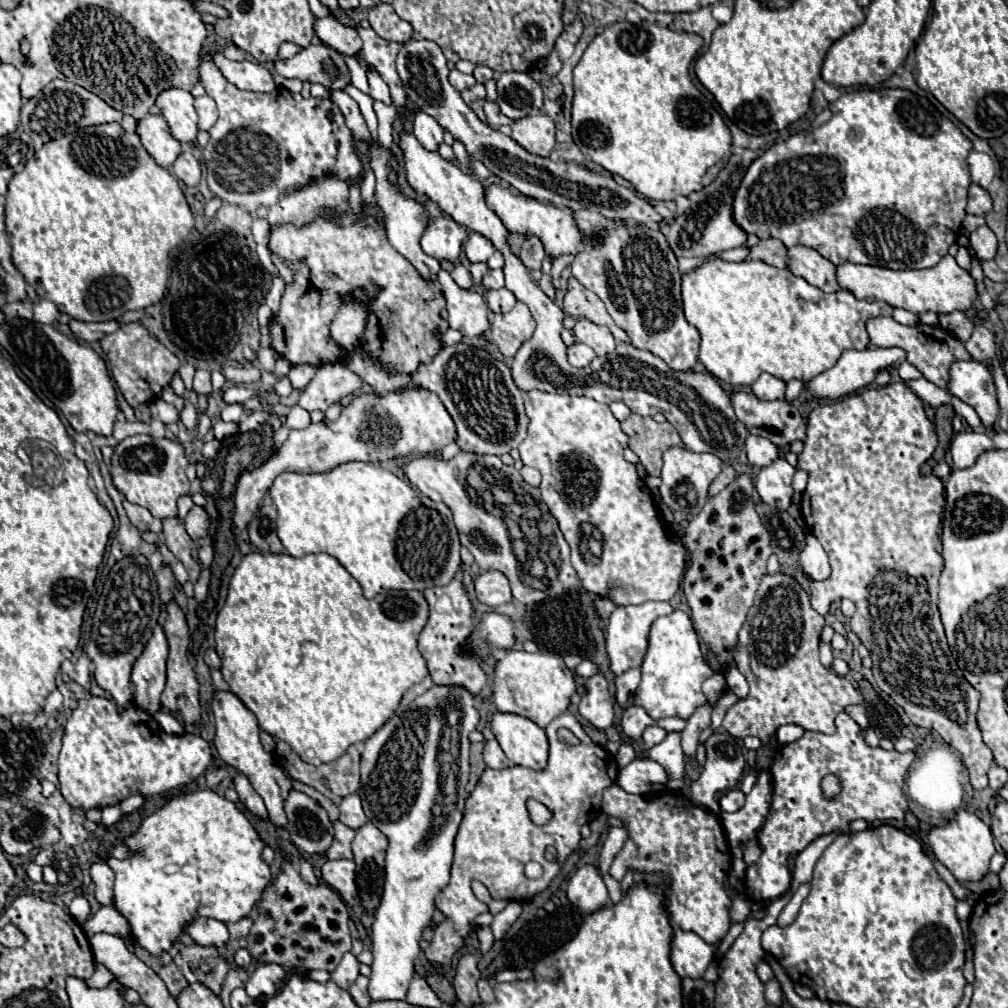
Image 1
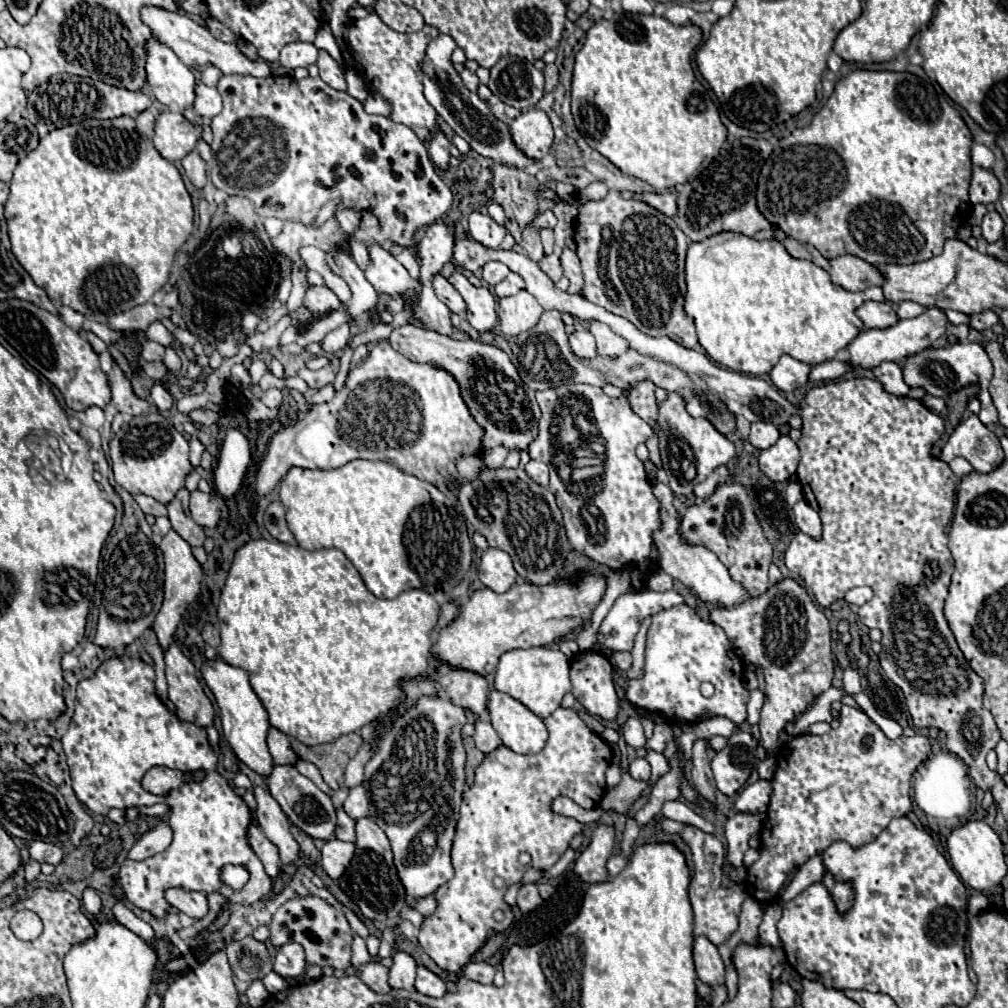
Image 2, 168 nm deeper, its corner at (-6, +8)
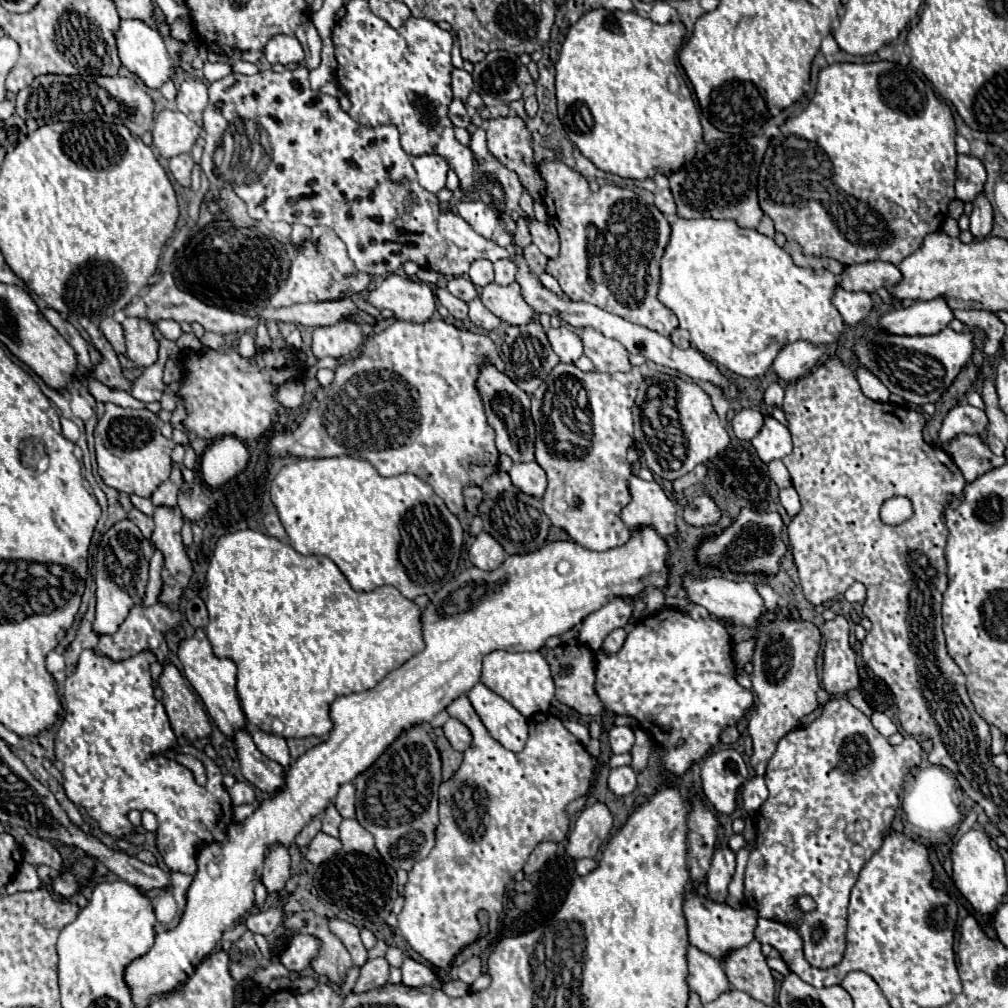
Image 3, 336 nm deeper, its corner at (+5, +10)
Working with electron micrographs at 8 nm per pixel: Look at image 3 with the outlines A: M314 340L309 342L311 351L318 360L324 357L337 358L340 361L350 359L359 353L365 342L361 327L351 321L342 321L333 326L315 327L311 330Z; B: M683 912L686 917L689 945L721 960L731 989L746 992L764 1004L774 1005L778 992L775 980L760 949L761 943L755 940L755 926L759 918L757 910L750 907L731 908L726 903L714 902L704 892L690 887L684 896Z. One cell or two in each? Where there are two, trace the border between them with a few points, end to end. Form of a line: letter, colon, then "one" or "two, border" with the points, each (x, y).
A: one
B: two, border (754, 939), (730, 950), (721, 959)

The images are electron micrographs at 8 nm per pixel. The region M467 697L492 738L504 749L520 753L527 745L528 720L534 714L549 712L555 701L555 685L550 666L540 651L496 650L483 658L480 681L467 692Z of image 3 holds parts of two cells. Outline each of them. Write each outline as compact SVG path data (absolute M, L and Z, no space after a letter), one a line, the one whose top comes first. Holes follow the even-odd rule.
M496 650L483 658L480 681L507 700L527 720L534 714L548 713L555 701L555 685L550 666L540 651L505 652Z
M479 681L467 692L467 697L494 740L511 752L520 753L524 750L529 723L510 702Z

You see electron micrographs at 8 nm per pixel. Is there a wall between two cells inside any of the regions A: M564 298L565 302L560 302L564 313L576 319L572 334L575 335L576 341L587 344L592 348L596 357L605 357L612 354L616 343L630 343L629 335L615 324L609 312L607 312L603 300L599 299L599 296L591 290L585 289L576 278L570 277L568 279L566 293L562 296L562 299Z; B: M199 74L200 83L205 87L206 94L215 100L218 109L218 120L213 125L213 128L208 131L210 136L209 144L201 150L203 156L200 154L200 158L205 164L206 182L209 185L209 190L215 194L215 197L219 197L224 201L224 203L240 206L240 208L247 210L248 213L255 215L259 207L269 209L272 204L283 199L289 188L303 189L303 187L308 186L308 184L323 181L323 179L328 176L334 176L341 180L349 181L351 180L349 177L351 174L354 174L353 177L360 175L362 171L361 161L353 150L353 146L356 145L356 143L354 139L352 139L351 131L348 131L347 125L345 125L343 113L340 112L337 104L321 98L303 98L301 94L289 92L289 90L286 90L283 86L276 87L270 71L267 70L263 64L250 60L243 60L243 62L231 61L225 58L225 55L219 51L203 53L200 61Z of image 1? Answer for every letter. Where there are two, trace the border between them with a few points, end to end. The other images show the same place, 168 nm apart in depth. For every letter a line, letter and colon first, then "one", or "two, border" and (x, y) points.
A: two, border (576, 319), (587, 317), (595, 323), (604, 325), (616, 342)
B: two, border (215, 52), (212, 55), (214, 63), (236, 87), (264, 92), (272, 91), (276, 87)

